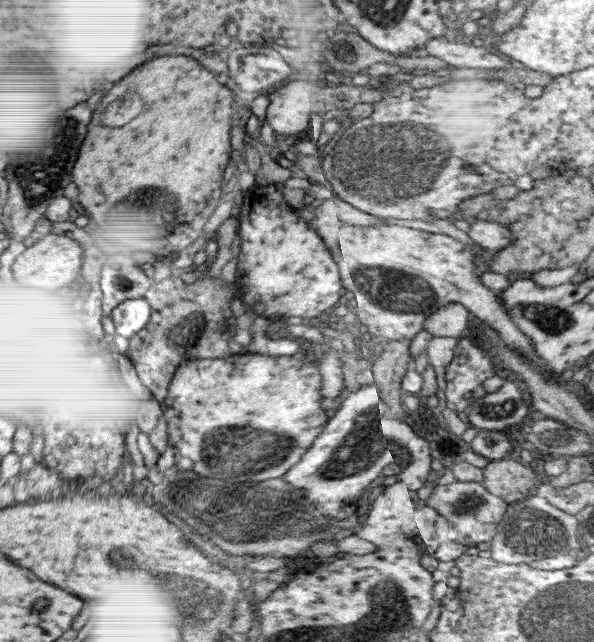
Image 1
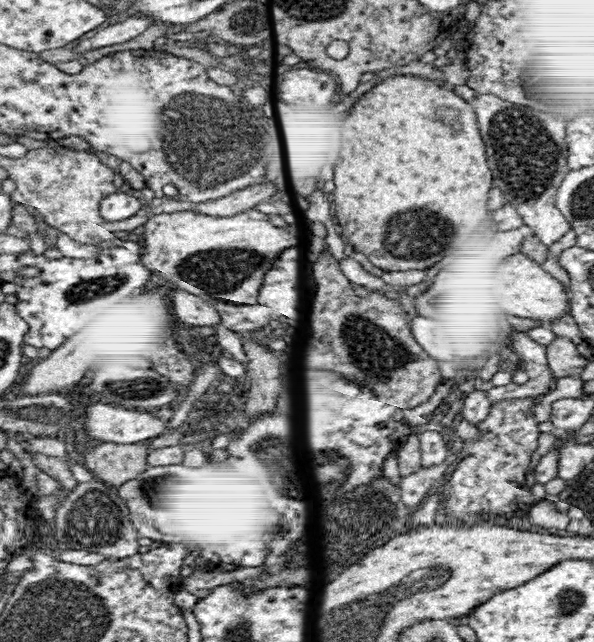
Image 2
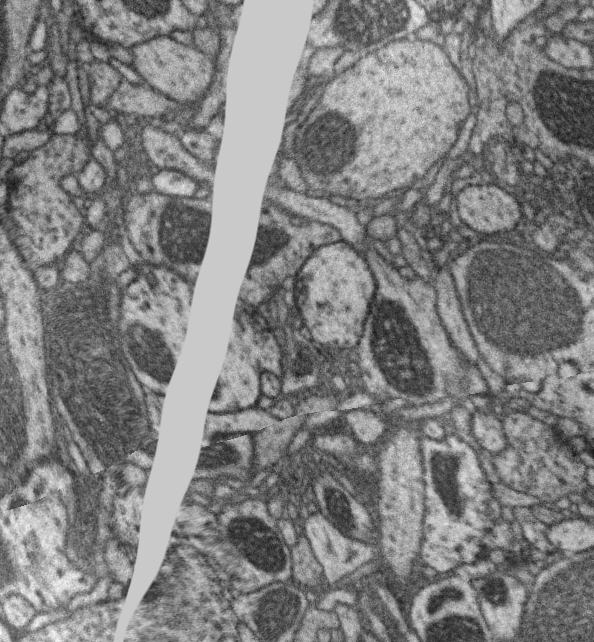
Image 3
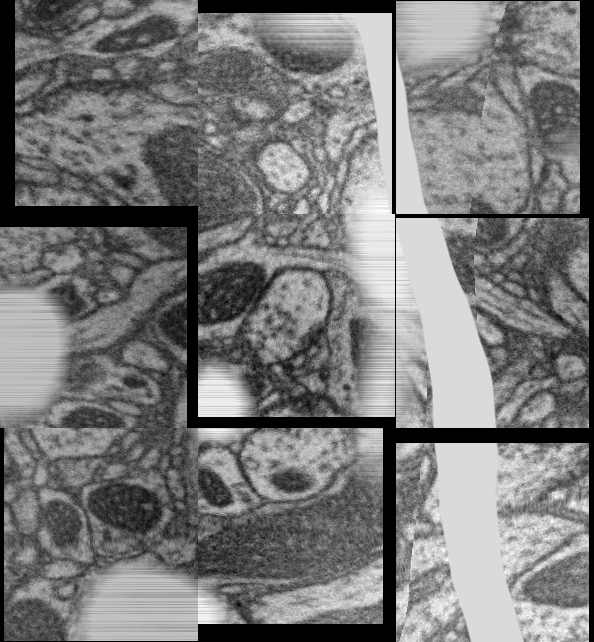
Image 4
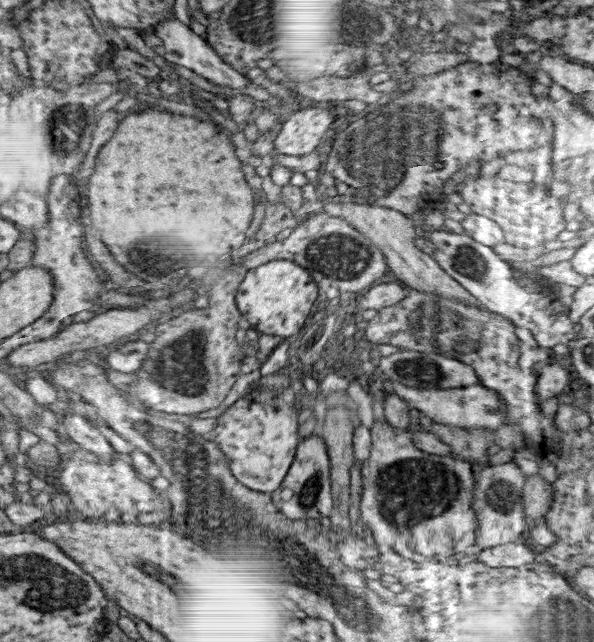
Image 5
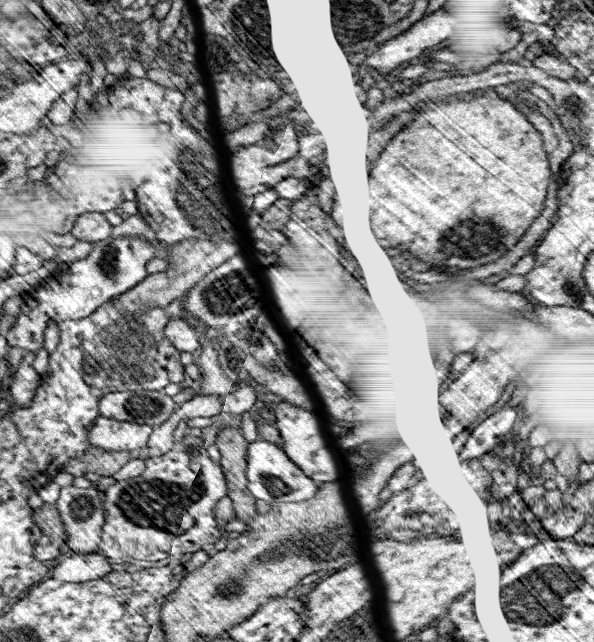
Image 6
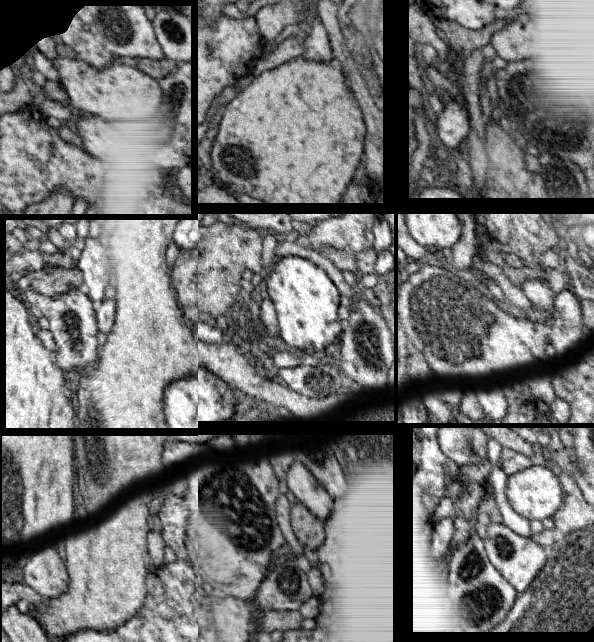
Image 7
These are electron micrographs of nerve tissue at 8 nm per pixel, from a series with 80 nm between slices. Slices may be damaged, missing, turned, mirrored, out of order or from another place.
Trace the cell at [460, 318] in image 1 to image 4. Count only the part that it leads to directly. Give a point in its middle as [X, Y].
[138, 354]

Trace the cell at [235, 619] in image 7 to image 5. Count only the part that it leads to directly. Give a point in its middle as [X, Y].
[515, 555]

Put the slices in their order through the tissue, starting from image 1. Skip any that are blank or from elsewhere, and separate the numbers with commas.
1, 2, 3, 4, 5, 6, 7

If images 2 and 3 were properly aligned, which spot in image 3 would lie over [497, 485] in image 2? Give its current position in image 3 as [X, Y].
[42, 203]

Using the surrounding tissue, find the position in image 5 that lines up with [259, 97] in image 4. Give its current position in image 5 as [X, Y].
[327, 53]

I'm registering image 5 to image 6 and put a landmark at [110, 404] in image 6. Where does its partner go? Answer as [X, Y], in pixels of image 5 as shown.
[453, 373]

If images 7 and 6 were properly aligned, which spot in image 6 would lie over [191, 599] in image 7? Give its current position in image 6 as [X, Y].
[130, 590]

